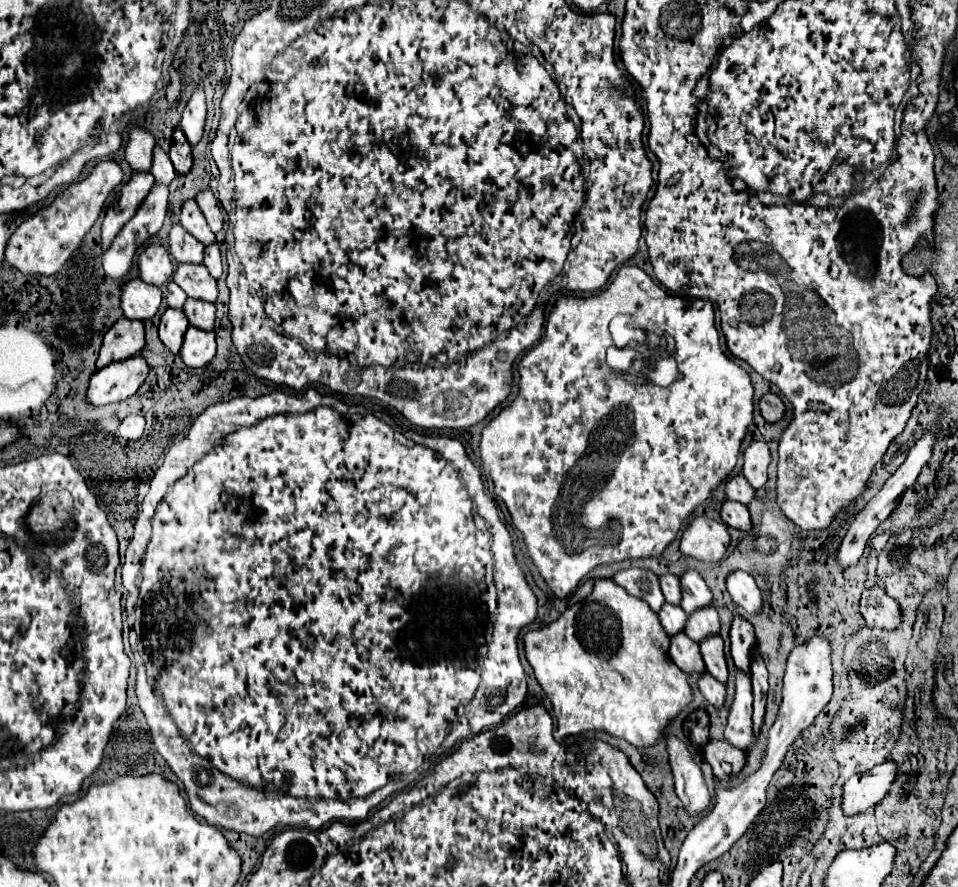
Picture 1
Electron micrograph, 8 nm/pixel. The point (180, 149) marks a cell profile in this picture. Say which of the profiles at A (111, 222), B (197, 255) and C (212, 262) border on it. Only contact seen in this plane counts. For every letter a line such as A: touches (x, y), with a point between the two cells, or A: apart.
A: apart
B: apart
C: apart

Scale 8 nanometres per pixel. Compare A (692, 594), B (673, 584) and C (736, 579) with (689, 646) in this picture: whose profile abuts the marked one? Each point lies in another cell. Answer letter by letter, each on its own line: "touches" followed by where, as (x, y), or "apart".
A: apart
B: apart
C: apart

